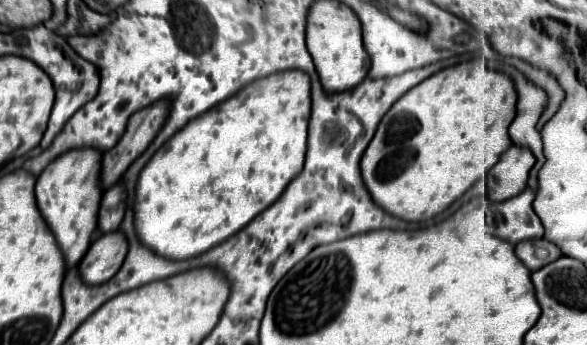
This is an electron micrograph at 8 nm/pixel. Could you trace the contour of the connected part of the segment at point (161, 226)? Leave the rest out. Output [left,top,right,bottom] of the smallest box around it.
[134,71,310,261]

